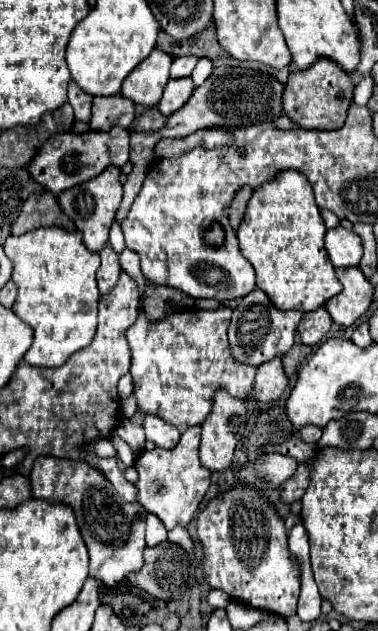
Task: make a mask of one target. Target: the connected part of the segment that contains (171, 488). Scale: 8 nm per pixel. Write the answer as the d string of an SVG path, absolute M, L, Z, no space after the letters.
M195 425L181 435L177 447L143 451L135 459L135 469L139 473L139 481L135 483L139 489L139 503L145 511L155 513L167 529L187 527L209 489L211 473L203 469L199 461L199 439L201 427Z

